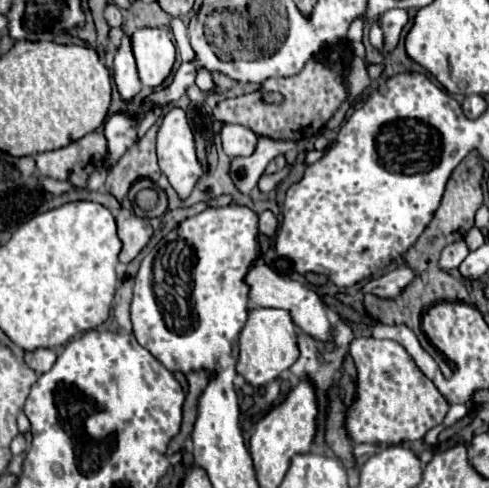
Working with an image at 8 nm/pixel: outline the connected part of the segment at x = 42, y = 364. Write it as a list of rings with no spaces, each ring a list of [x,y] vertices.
[[[35,350],[35,352],[25,352],[25,362],[31,370],[35,370],[37,374],[45,374],[51,370],[51,366],[55,364],[55,350]]]

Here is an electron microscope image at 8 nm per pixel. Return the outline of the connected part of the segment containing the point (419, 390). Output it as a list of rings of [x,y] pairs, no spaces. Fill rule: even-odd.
[[[361,336],[351,342],[349,352],[357,366],[357,390],[353,406],[347,408],[343,428],[353,444],[413,442],[443,422],[447,400],[399,342]]]

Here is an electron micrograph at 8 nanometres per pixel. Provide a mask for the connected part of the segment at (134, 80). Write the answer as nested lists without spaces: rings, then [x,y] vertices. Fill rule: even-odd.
[[[127,36],[123,38],[123,42],[117,50],[117,56],[113,60],[113,68],[115,68],[115,84],[119,88],[121,98],[131,100],[141,90],[141,82],[139,82],[139,76],[137,76],[131,40]]]

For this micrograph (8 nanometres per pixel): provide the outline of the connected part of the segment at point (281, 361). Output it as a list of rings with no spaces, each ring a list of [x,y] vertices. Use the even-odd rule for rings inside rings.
[[[249,308],[247,324],[239,334],[237,372],[245,376],[245,380],[251,386],[265,386],[273,382],[283,370],[291,368],[297,358],[299,358],[297,334],[293,320],[289,318],[289,312],[279,308]]]

